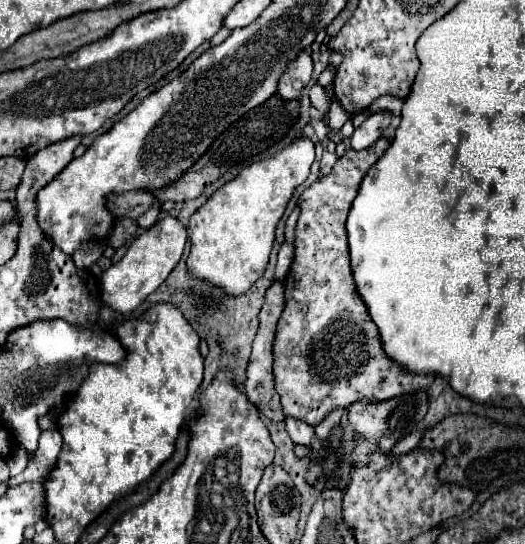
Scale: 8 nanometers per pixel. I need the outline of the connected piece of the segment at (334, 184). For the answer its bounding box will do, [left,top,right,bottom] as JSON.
[274,138,434,426]

